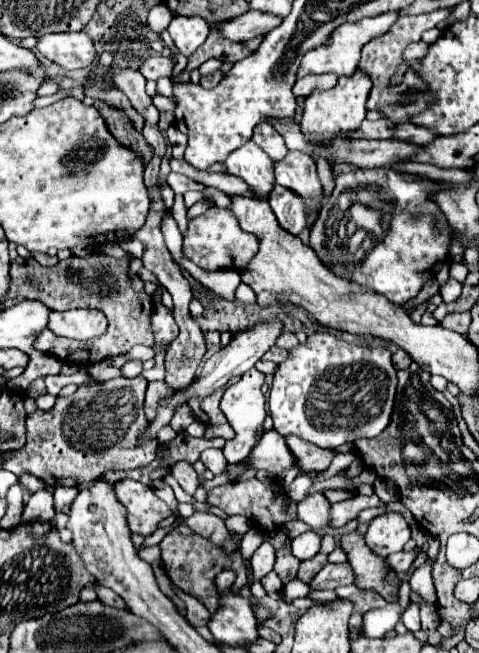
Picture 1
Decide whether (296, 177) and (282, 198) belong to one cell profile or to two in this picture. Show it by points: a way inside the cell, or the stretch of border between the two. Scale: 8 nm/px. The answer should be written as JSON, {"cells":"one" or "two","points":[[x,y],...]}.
{"cells":"two","points":[[276,184],[280,184],[283,188],[291,189],[297,196],[301,197],[301,200],[303,200],[303,204],[305,205],[307,213],[307,228]]}

